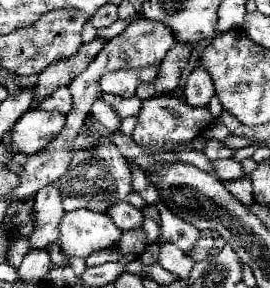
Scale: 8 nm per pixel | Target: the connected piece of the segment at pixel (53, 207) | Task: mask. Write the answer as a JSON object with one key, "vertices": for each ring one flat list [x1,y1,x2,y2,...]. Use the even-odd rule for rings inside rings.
{"vertices":[[57,186,41,188,33,204,33,232,27,236,31,250,45,250,57,242,57,226,63,214,63,198]]}

